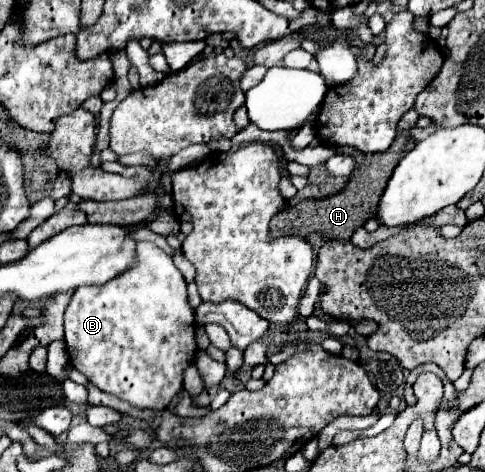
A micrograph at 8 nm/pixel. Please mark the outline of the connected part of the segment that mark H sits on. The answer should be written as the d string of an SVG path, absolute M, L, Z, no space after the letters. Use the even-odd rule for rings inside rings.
M401 130L397 134L397 138L393 140L391 148L383 154L363 154L363 152L357 152L353 148L339 148L339 152L343 154L349 154L349 156L355 156L355 172L351 172L349 176L349 182L345 184L345 188L337 194L331 194L327 198L321 198L321 200L299 200L299 204L279 212L269 228L271 228L271 236L277 238L277 236L287 236L287 234L299 234L299 236L309 236L311 232L319 232L327 238L339 238L339 240L349 240L351 234L365 224L365 220L369 218L375 218L377 214L377 204L379 204L379 198L395 170L395 166L399 164L399 160L405 156L405 152L409 152L411 148L415 146L415 140L411 138L409 130Z

